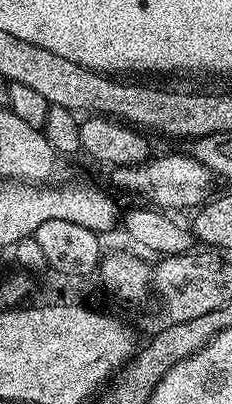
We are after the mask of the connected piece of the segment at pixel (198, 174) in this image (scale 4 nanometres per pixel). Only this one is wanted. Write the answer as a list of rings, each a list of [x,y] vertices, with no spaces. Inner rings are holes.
[[[185,152],[182,153],[170,153],[167,157],[154,155],[142,165],[120,166],[111,172],[110,181],[120,192],[131,193],[132,196],[142,200],[139,202],[155,209],[163,211],[197,210],[215,196],[216,178],[212,170],[204,167],[204,163],[200,163],[195,157],[189,156]]]

